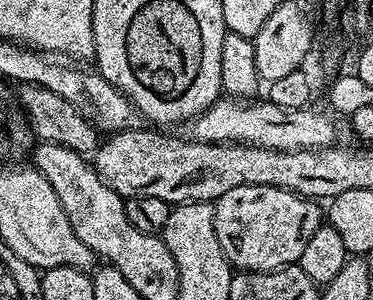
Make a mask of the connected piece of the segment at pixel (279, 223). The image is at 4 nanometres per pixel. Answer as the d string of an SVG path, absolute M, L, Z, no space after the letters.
M259 184L258 186L234 186L234 190L226 190L226 194L222 194L214 201L214 230L218 234L218 243L222 246L222 254L226 254L226 258L232 264L233 269L242 272L273 272L279 268L287 268L290 264L297 263L302 258L302 250L306 250L306 242L310 242L310 238L314 238L314 230L318 230L322 223L322 208L320 208L315 199L300 196L297 192L291 192L285 188L275 188L274 186L266 186Z

